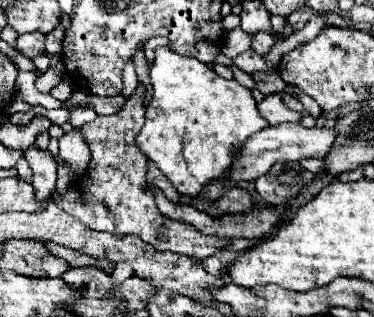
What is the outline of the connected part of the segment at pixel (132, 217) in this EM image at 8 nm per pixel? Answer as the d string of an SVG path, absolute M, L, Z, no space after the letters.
M137 88L133 98L127 100L121 112L113 116L97 116L91 124L81 128L87 142L91 142L91 164L83 176L75 178L71 186L59 194L51 192L51 200L65 212L87 224L91 230L109 232L113 236L135 234L143 242L151 244L157 252L175 252L185 256L195 256L203 260L213 256L231 244L231 240L219 240L217 236L203 236L195 228L183 222L175 222L163 216L153 200L151 186L145 180L147 156L139 152L135 136L143 128L145 108L143 108L143 88Z

